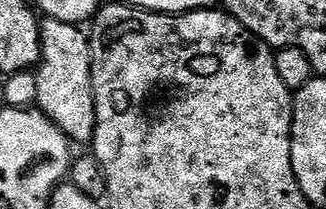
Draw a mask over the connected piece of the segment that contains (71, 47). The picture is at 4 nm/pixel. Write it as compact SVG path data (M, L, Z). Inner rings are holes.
M45 18L40 33L40 62L35 68L35 106L73 144L91 144L96 128L96 106L92 96L92 44L75 23Z

